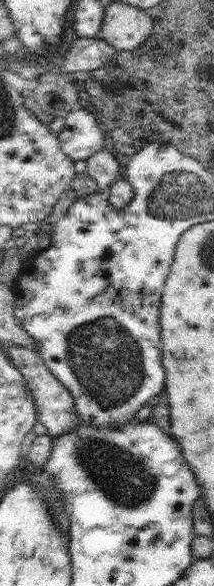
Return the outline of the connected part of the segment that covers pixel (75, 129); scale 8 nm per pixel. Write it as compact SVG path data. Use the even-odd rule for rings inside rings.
M78 106L66 117L65 127L58 133L64 150L77 160L88 160L109 146L105 130L97 116Z

